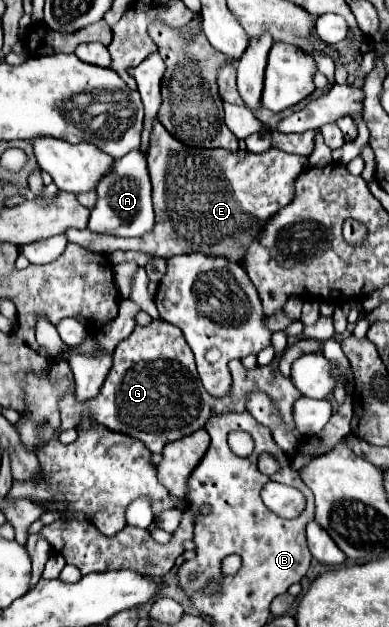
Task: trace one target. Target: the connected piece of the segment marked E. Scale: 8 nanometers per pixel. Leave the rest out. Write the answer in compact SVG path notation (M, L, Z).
M155 121L147 167L155 209L155 225L147 235L137 239L119 239L95 235L87 229L69 229L69 241L95 253L131 249L165 259L181 253L205 253L225 255L227 259L241 263L245 249L261 233L263 223L293 199L293 181L307 167L307 159L283 153L275 147L263 153L251 153L247 149L227 151L187 147Z

